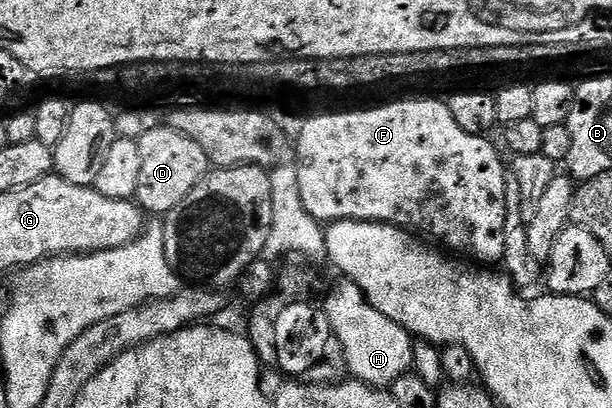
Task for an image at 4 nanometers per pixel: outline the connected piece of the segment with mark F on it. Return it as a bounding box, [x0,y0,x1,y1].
[296,98,508,264]

